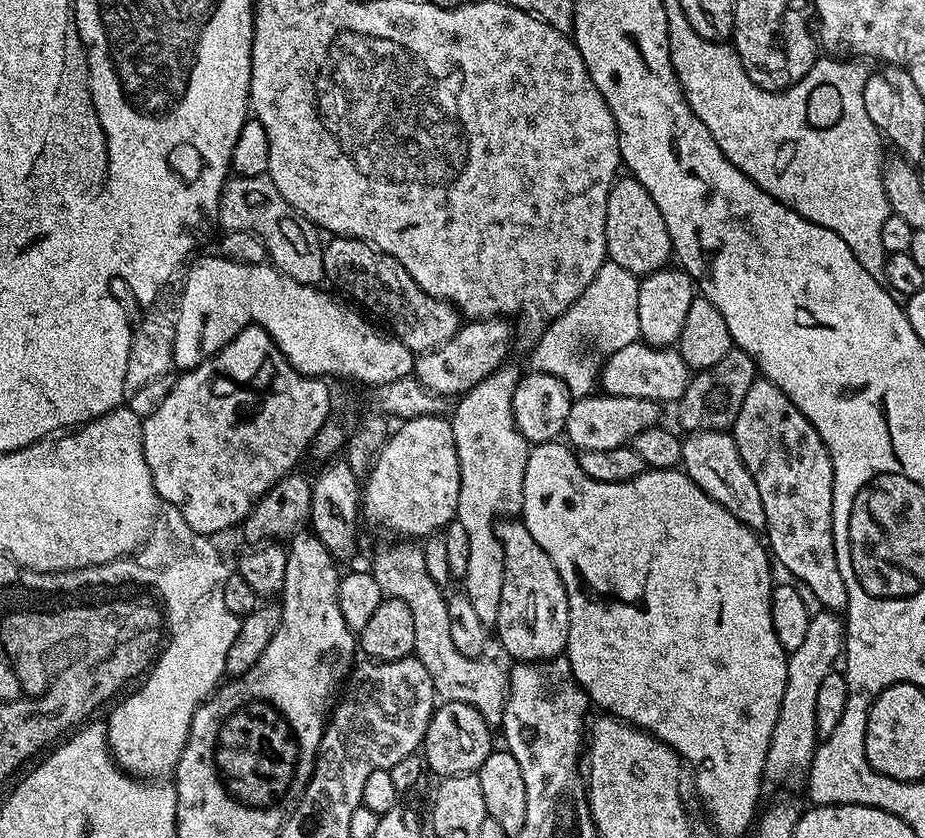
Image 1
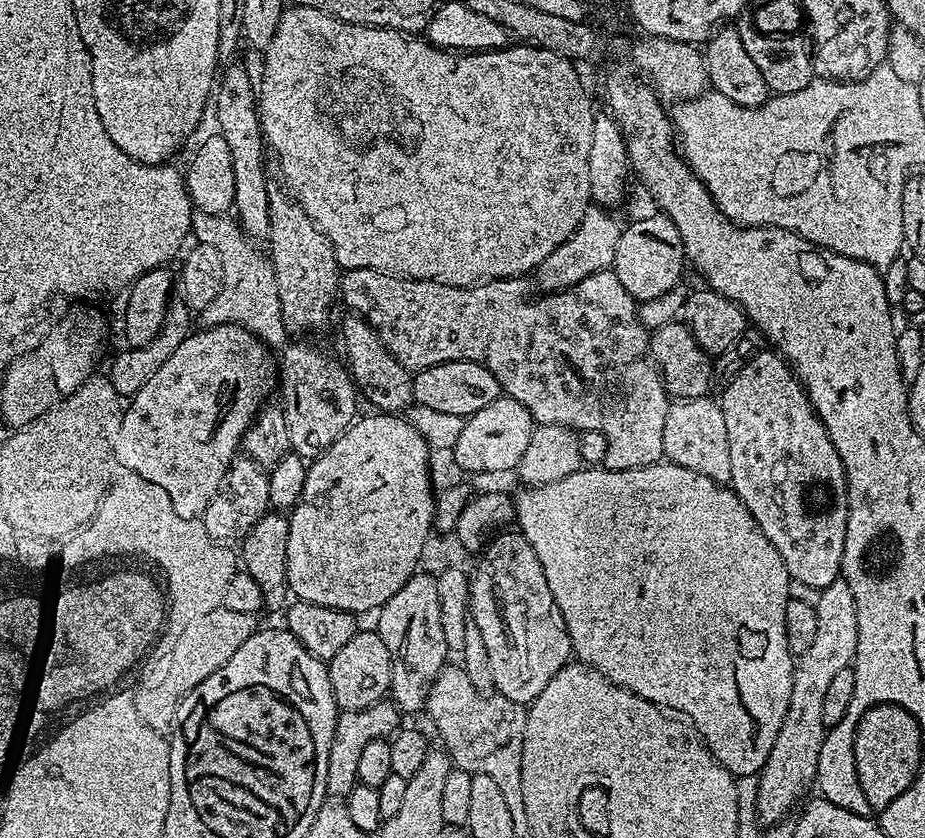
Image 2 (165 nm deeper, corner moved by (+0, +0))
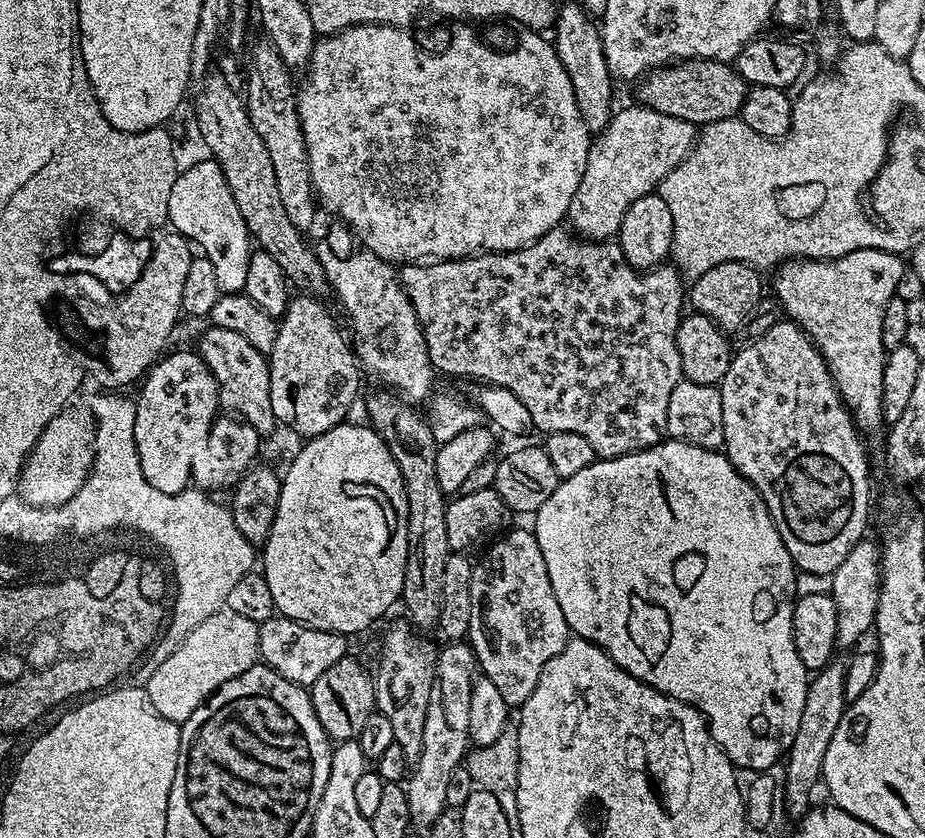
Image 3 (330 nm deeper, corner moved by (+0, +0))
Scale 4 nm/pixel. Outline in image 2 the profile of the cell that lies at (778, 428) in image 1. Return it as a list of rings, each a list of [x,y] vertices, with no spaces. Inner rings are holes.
[[[767,351],[750,357],[729,382],[724,397],[718,400],[726,418],[726,438],[730,438],[734,488],[762,534],[778,550],[789,577],[821,589],[841,579],[840,563],[848,521],[848,479],[844,476],[842,458],[838,458],[834,442],[830,442],[823,422],[817,418],[804,385],[779,351]]]

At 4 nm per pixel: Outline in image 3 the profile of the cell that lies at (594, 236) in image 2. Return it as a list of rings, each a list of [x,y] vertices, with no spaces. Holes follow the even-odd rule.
[[[635,107],[619,109],[607,128],[591,141],[586,170],[567,215],[571,227],[585,240],[612,240],[619,233],[626,210],[638,198],[653,195],[660,181],[688,157],[696,142],[697,125],[653,108]]]

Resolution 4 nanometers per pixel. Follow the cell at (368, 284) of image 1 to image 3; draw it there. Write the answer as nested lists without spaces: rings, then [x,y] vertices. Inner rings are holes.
[[[561,226],[513,252],[482,252],[475,256],[465,256],[462,260],[413,262],[403,265],[398,275],[414,306],[420,328],[424,331],[430,362],[437,373],[469,376],[470,379],[476,380],[475,382],[505,387],[530,410],[534,429],[544,434],[548,434],[548,388],[588,388],[588,392],[580,396],[580,404],[576,404],[576,400],[572,400],[572,404],[564,400],[564,408],[560,408],[560,400],[556,400],[556,408],[552,408],[552,424],[556,424],[556,432],[573,432],[586,438],[600,458],[641,452],[644,448],[653,448],[665,439],[668,430],[666,406],[670,406],[670,390],[678,386],[684,375],[682,362],[678,358],[676,331],[682,319],[680,307],[686,304],[686,284],[675,267],[657,266],[647,270],[632,268],[626,262],[619,243],[612,240],[585,240],[575,231]]]

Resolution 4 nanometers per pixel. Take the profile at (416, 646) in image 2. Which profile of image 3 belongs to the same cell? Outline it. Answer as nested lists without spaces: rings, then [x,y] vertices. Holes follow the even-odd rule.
[[[407,619],[396,621],[384,638],[380,669],[374,672],[375,711],[390,721],[396,743],[402,746],[408,762],[415,762],[422,750],[422,729],[426,726],[426,706],[430,706],[430,686],[434,686],[438,655],[437,645],[432,645],[427,637],[412,635],[414,630]]]

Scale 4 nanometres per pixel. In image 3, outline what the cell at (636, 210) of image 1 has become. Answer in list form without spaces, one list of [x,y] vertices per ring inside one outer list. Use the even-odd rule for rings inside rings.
[[[579,2],[561,3],[556,13],[555,32],[556,53],[570,78],[570,86],[574,86],[574,102],[578,102],[578,110],[586,122],[589,133],[599,134],[607,128],[614,115],[614,107],[612,108],[614,81],[606,66],[604,44],[600,40],[597,21]]]

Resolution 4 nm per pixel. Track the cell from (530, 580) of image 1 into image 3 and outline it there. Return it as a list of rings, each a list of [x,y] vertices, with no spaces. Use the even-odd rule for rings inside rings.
[[[515,528],[489,543],[488,553],[477,559],[472,569],[472,589],[487,597],[488,620],[504,654],[492,652],[488,644],[471,644],[472,650],[481,673],[490,678],[510,708],[519,708],[530,698],[542,666],[561,652],[570,639],[568,623],[558,598],[554,598],[554,586],[550,586],[546,558],[542,558],[542,546],[538,546],[535,531]]]

